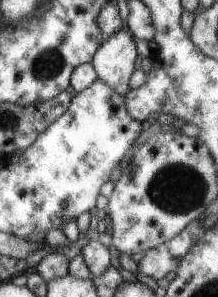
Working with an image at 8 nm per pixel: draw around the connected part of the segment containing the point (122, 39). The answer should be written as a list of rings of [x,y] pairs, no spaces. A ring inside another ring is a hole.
[[[125,29],[105,39],[91,61],[97,73],[112,92],[125,94],[130,90],[129,82],[135,70],[138,52],[133,36]]]

